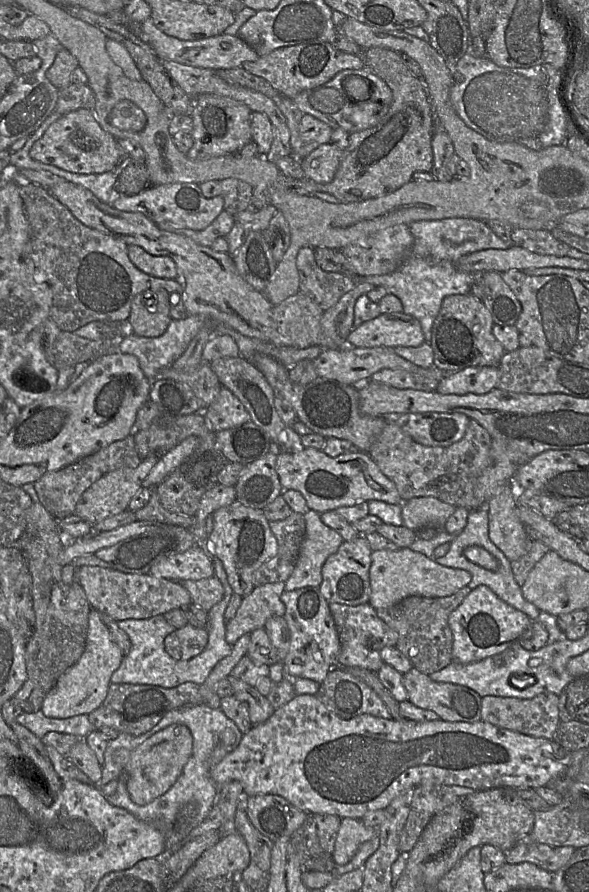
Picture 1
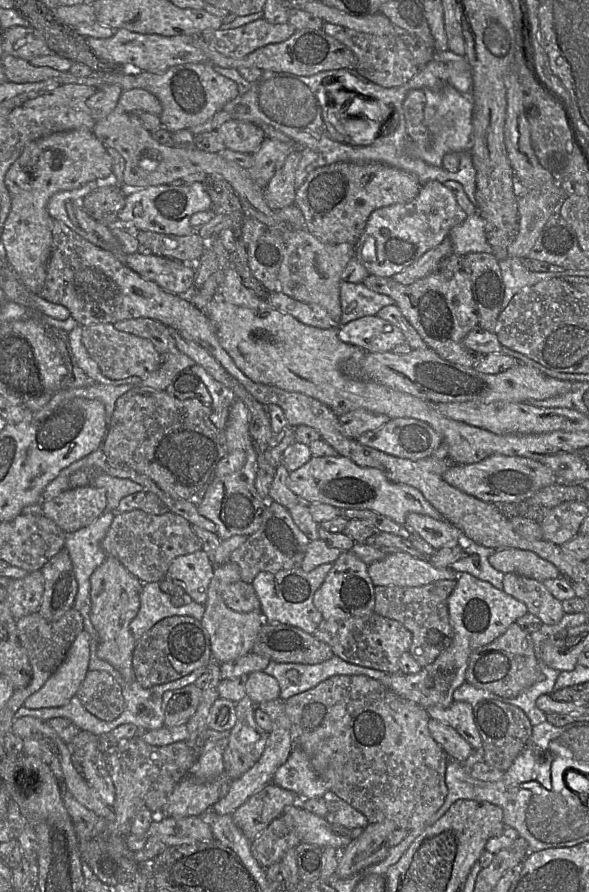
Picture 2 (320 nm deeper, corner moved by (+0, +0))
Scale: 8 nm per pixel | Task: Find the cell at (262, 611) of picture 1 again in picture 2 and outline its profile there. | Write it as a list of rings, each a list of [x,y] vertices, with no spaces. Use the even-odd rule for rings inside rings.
[[[227,561],[214,567],[213,577],[208,586],[208,596],[204,604],[205,612],[201,623],[209,635],[212,659],[219,663],[229,662],[251,652],[256,636],[265,623],[261,609],[236,612],[225,604],[222,597],[224,589],[239,580],[241,580],[239,566]]]

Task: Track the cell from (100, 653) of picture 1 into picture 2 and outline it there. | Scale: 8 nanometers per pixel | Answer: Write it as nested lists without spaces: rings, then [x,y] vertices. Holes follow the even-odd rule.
[[[86,630],[78,634],[65,659],[44,685],[24,702],[29,709],[60,707],[76,696],[90,661],[90,635]]]

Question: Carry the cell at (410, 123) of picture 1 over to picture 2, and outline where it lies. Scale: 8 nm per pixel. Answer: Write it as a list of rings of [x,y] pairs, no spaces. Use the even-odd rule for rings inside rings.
[[[337,162],[311,172],[297,188],[295,204],[304,216],[305,228],[323,243],[355,244],[375,210],[410,202],[421,187],[415,174],[384,163]]]

